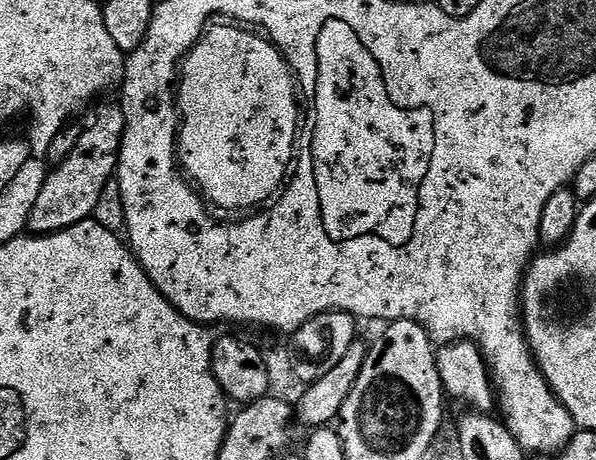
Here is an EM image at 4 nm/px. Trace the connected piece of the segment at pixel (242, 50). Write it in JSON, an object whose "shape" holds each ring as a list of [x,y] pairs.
{"shape":[[[232,22],[216,23],[213,23],[201,35],[200,39],[189,50],[188,55],[184,57],[178,68],[178,87],[174,92],[174,99],[178,109],[176,151],[178,153],[178,164],[182,169],[183,175],[195,185],[201,197],[213,209],[221,208],[224,212],[240,212],[236,214],[244,214],[249,210],[256,210],[261,206],[267,205],[281,191],[282,185],[285,183],[286,177],[293,167],[294,159],[292,160],[292,151],[296,148],[296,127],[300,124],[300,104],[296,101],[298,81],[292,74],[292,67],[288,65],[288,61],[285,60],[284,55],[280,53],[279,48],[271,40],[265,38],[263,35],[257,34],[255,31],[249,30],[247,27],[237,26]]]}

